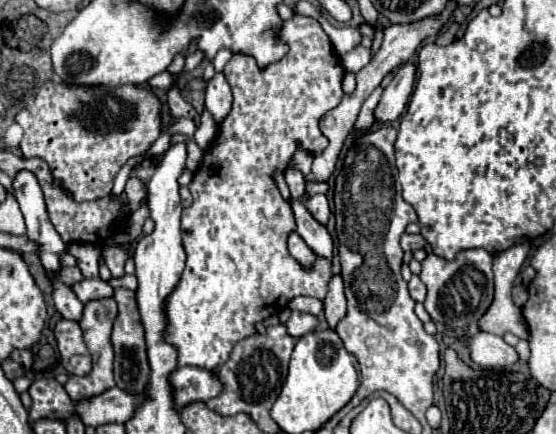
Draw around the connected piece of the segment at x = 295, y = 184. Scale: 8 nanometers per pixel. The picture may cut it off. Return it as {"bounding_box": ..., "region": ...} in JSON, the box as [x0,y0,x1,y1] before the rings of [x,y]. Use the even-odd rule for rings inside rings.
{"bounding_box":[285,168,305,198],"region":[[[289,168],[289,170],[285,170],[285,180],[287,180],[287,184],[289,184],[291,196],[293,196],[293,198],[301,198],[303,192],[305,192],[305,180],[303,180],[303,174]]]}

